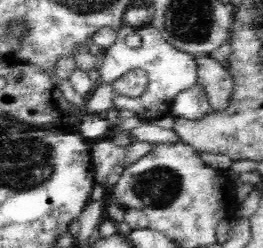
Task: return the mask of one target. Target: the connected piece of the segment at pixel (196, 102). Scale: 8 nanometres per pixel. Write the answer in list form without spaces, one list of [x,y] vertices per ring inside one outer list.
[[[194,83],[186,91],[180,91],[171,103],[172,117],[188,120],[200,120],[210,111],[209,101],[202,85]]]

